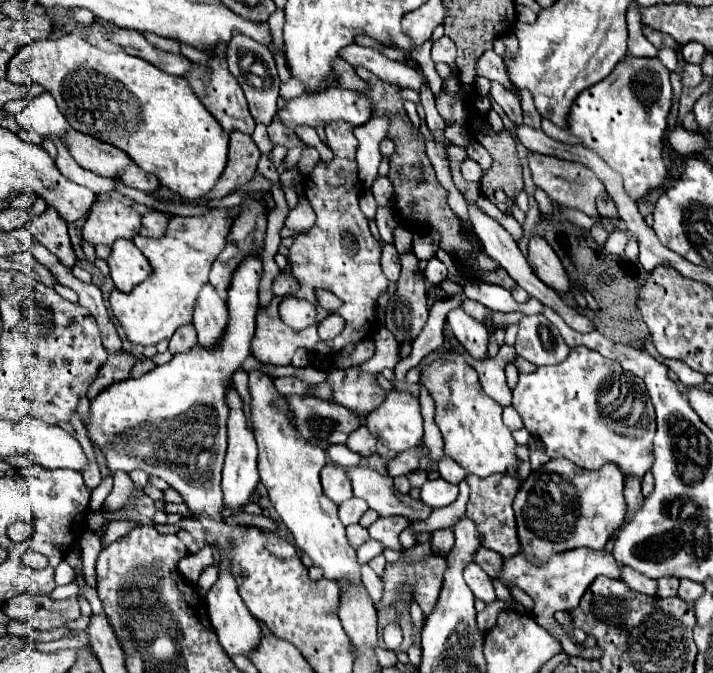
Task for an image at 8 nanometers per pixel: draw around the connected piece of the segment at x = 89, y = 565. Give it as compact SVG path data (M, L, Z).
M86 530L84 536L78 542L80 550L82 550L82 562L84 562L84 580L86 584L94 586L96 584L96 574L94 574L94 562L98 558L98 552L102 550L100 546L100 538L96 532Z

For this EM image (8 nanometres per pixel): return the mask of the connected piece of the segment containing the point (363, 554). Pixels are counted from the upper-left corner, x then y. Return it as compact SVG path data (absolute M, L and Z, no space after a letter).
M368 540L364 546L361 546L356 550L358 564L368 564L374 556L382 554L382 550L384 550L384 546L382 546L380 542Z

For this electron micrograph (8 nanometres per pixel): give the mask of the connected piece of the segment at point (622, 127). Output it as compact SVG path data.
M626 56L616 64L606 80L586 88L574 102L568 118L570 132L578 136L586 148L592 148L600 158L624 178L624 188L632 200L640 200L648 190L660 186L666 178L666 164L662 158L662 138L666 134L666 118L672 106L672 84L670 72L658 58L636 58Z

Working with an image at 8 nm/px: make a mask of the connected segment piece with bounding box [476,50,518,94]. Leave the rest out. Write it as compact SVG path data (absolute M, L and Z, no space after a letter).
M486 50L486 52L478 58L478 62L476 62L476 72L478 72L478 76L484 76L484 78L494 80L494 82L500 82L500 84L504 84L506 90L518 94L516 86L514 86L514 84L510 82L510 78L508 78L506 64L504 64L502 56L498 56L494 50Z

